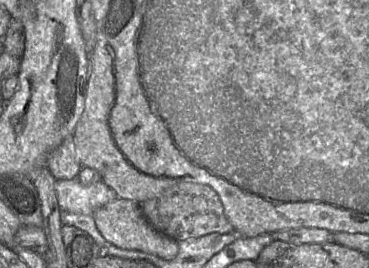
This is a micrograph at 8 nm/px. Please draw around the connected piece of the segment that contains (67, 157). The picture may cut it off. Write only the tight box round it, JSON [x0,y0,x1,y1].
[45,136,82,181]

